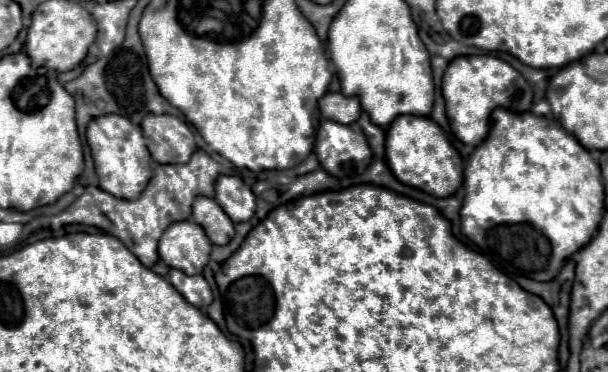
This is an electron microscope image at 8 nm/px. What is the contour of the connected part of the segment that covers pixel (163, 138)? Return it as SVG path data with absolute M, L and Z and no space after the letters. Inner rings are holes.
M149 114L141 122L147 148L159 164L185 164L195 152L195 136L177 116Z

